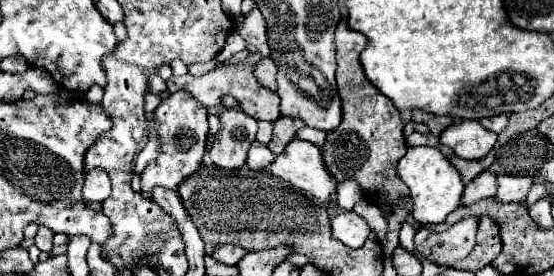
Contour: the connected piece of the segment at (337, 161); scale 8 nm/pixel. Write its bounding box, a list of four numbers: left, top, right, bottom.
[322,21,410,259]

